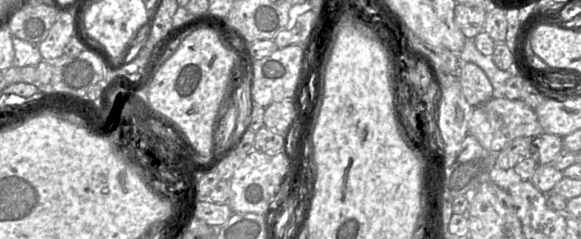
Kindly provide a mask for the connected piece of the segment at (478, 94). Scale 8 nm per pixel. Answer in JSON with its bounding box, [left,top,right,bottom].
[458,63,495,107]

